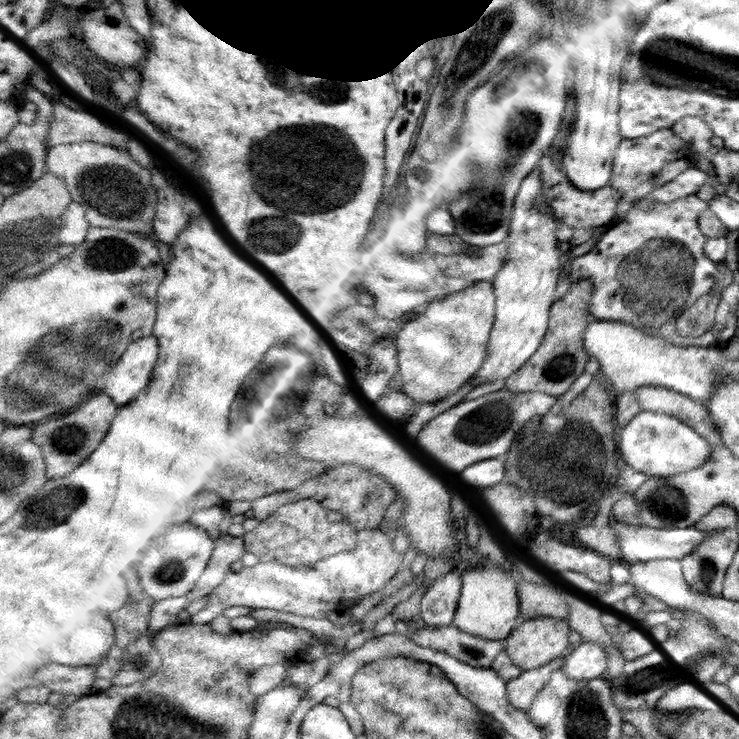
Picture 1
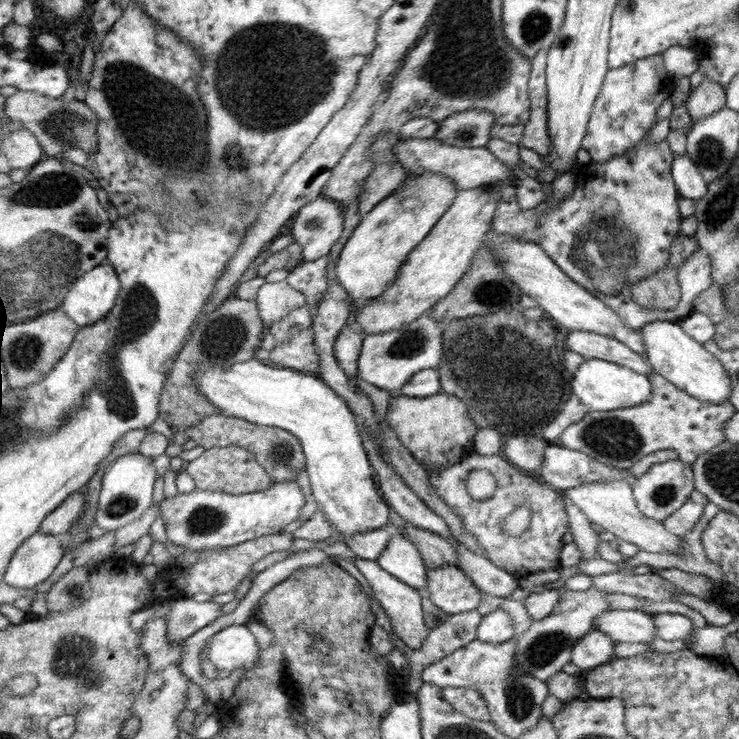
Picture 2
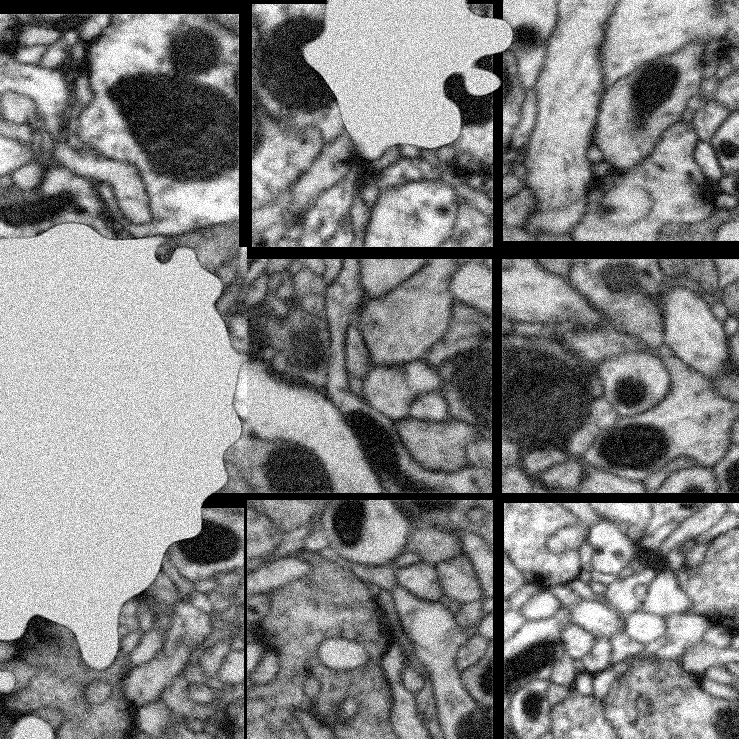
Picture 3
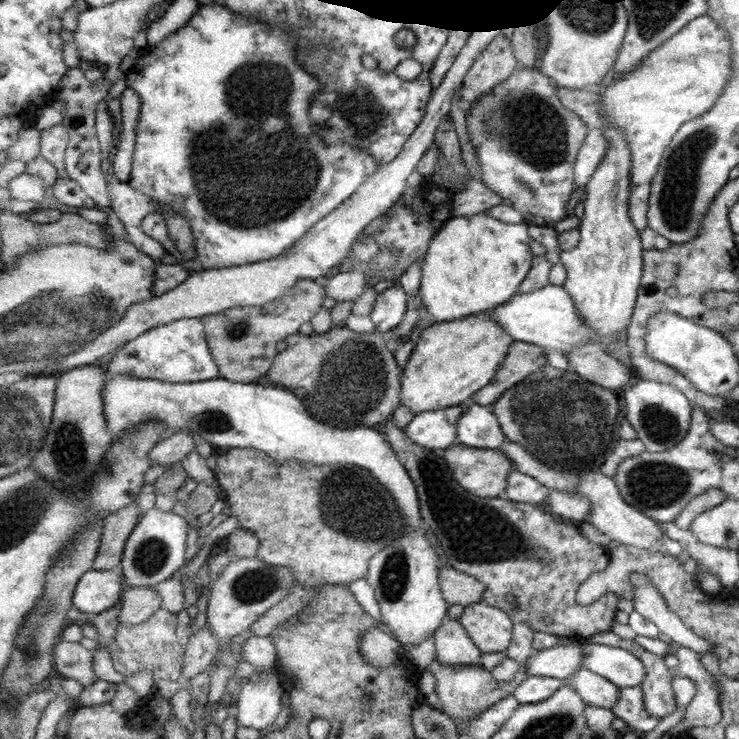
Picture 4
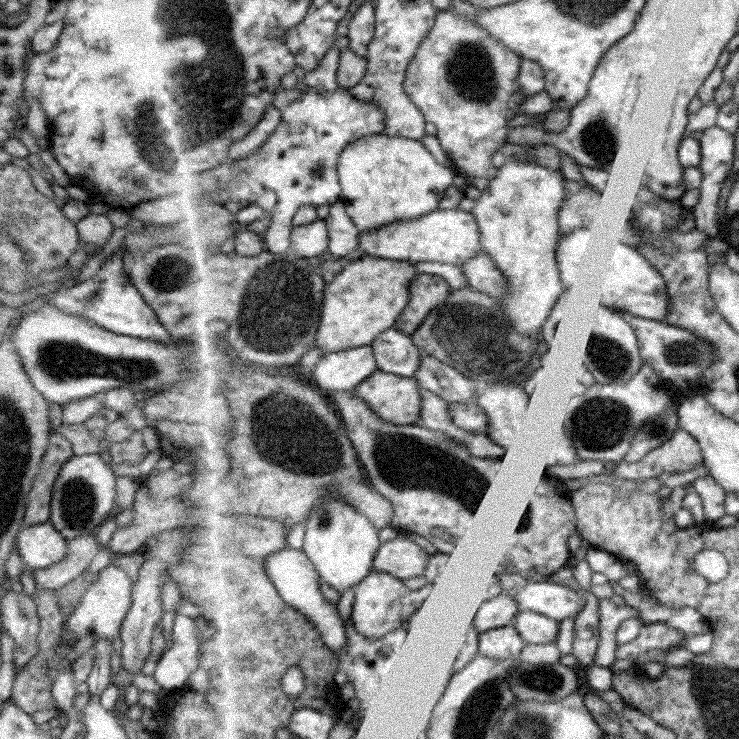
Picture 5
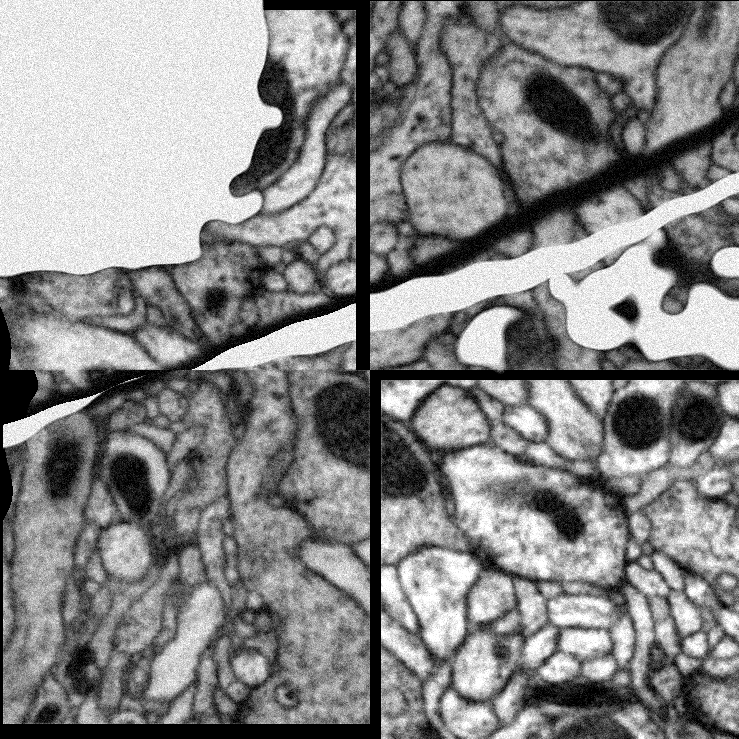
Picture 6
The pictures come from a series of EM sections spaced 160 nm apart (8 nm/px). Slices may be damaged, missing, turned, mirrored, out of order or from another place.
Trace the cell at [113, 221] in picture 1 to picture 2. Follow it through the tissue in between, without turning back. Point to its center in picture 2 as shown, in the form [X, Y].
[59, 125]

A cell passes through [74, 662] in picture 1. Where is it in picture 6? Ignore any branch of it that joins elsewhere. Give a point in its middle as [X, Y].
[127, 551]

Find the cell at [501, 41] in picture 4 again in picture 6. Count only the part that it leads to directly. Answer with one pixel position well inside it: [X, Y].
[466, 46]

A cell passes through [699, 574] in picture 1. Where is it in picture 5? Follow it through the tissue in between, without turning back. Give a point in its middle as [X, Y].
[683, 454]

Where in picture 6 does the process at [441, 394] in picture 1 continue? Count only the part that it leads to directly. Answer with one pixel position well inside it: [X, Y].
[447, 190]

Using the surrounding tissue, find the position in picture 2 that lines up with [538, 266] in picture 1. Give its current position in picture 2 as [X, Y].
[502, 187]

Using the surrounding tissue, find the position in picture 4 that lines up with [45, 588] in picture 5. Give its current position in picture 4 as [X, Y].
[108, 635]

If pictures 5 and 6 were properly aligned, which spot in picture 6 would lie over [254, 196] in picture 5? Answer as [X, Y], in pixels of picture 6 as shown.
[308, 238]

